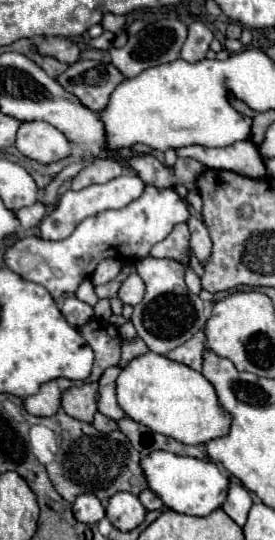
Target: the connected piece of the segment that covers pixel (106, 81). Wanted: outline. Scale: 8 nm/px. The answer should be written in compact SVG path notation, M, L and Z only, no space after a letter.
M78 60L70 64L56 80L66 92L76 96L82 106L92 112L100 112L124 76L110 62Z

